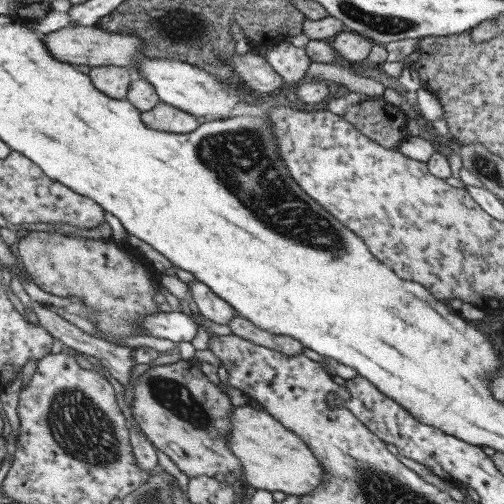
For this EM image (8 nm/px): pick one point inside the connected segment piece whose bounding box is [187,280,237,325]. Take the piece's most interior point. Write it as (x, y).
(214, 309)

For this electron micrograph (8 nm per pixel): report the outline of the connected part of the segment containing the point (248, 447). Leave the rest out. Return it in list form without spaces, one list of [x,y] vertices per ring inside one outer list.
[[[249,404],[234,407],[229,414],[231,430],[227,447],[242,467],[242,479],[257,490],[274,491],[303,497],[313,493],[324,482],[324,470],[303,440],[283,427],[269,413]]]

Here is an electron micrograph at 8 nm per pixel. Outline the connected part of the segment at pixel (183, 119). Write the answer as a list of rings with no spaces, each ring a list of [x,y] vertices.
[[[159,101],[151,110],[140,113],[141,123],[161,132],[185,134],[198,128],[200,120]]]

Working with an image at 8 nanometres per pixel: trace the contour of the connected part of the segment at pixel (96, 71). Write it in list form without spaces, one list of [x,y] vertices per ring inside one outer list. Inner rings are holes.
[[[104,66],[90,67],[86,74],[101,94],[115,100],[125,99],[132,79],[132,71],[127,67]]]

